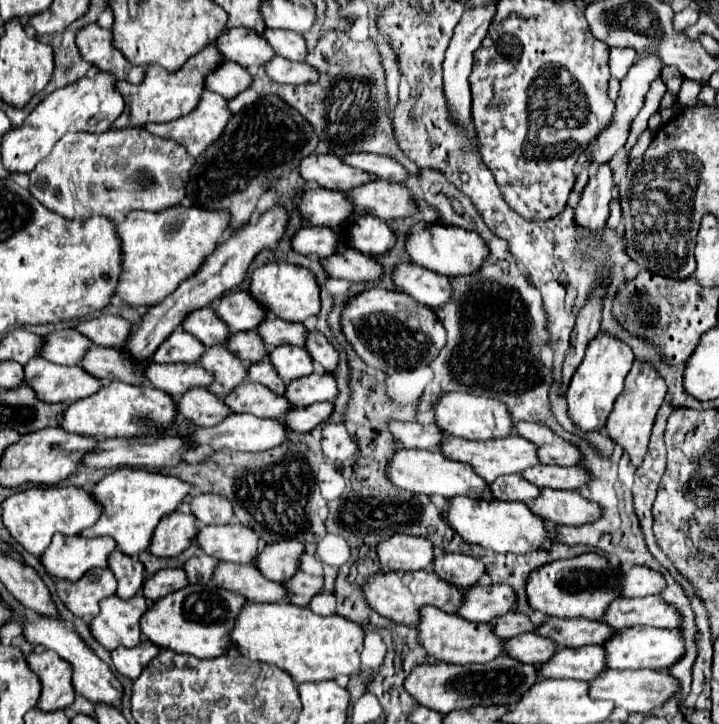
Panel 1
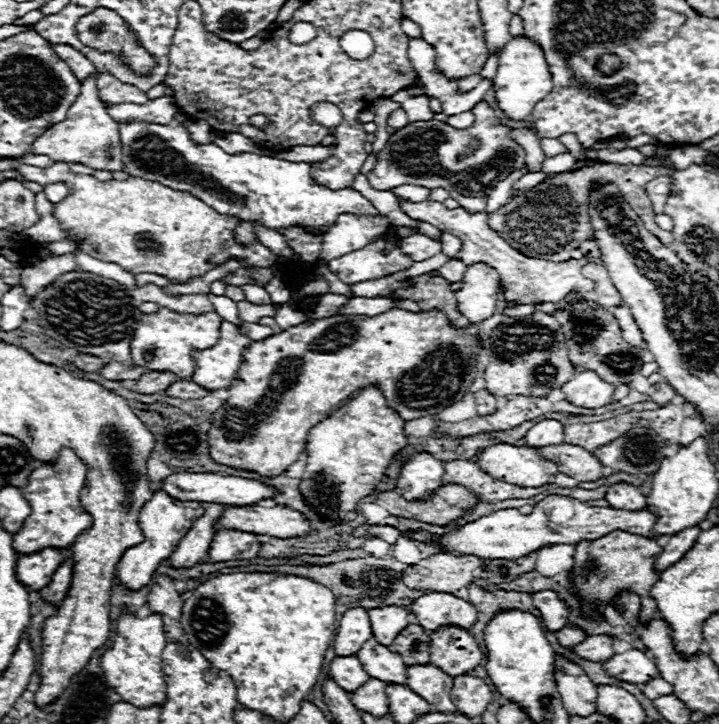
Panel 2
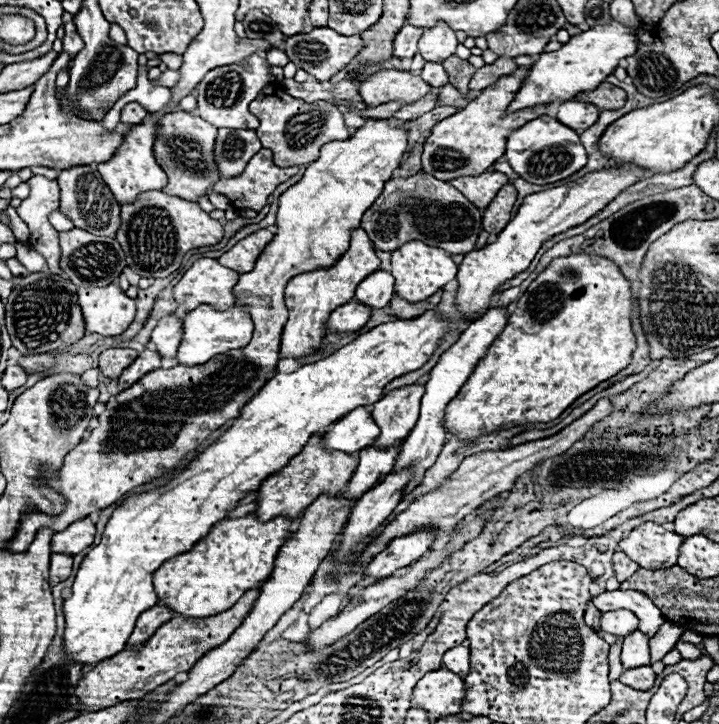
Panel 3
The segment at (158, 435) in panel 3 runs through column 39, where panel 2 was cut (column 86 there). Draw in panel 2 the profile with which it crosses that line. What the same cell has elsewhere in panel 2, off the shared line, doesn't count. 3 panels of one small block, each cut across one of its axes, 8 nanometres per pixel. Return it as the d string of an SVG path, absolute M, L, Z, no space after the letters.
M62 448L60 458L54 466L36 468L26 486L22 488L22 496L26 496L32 512L24 520L22 528L14 534L12 546L20 554L34 554L44 548L72 548L74 540L92 526L92 516L80 504L80 490L84 488L86 466L78 460L78 456L70 448Z

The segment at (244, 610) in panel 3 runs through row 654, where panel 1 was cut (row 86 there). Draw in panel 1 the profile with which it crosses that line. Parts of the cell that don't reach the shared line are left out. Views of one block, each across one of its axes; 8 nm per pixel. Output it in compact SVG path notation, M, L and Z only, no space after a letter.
M210 44L210 46L202 48L200 54L194 54L194 58L188 58L186 66L182 66L176 72L166 72L162 66L146 66L144 80L140 84L130 84L124 80L116 82L116 90L120 90L120 94L124 96L124 100L128 104L128 120L126 120L126 112L124 112L124 116L112 128L142 126L148 122L170 122L170 120L176 120L176 118L192 112L204 90L204 78L220 62L222 62L222 56L218 54L216 46Z

